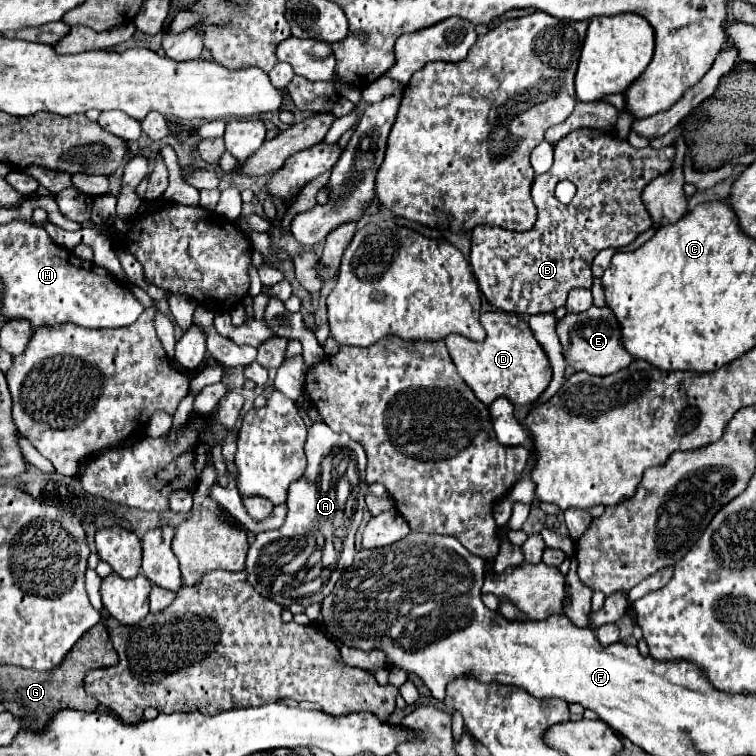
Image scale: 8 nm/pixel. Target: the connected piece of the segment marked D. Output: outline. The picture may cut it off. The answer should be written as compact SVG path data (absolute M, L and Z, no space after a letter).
M483 312L481 324L487 332L483 342L475 342L459 334L449 334L445 338L461 378L483 404L491 404L499 396L507 396L515 406L531 406L551 382L551 366L545 350L535 340L529 324L519 316L511 316L507 312Z

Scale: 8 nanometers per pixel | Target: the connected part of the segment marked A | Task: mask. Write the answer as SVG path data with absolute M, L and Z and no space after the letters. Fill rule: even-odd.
M315 422L309 428L305 454L307 470L289 486L287 518L283 526L257 534L245 560L245 570L249 574L247 582L261 596L275 600L281 606L293 602L309 606L321 602L331 592L343 574L343 568L349 568L353 562L355 532L365 510L363 470L367 458L361 444L353 442L347 434L333 432L325 422ZM303 550L311 554L305 556L301 568L291 568L291 560L301 560L303 556L299 554Z

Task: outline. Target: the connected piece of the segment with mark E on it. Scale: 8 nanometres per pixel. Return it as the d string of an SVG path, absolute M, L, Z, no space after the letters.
M591 306L581 314L567 314L557 322L557 334L563 346L563 354L569 366L575 370L589 372L593 376L609 376L623 368L627 368L635 358L625 350L621 342L621 326L611 312L611 308L595 308Z

